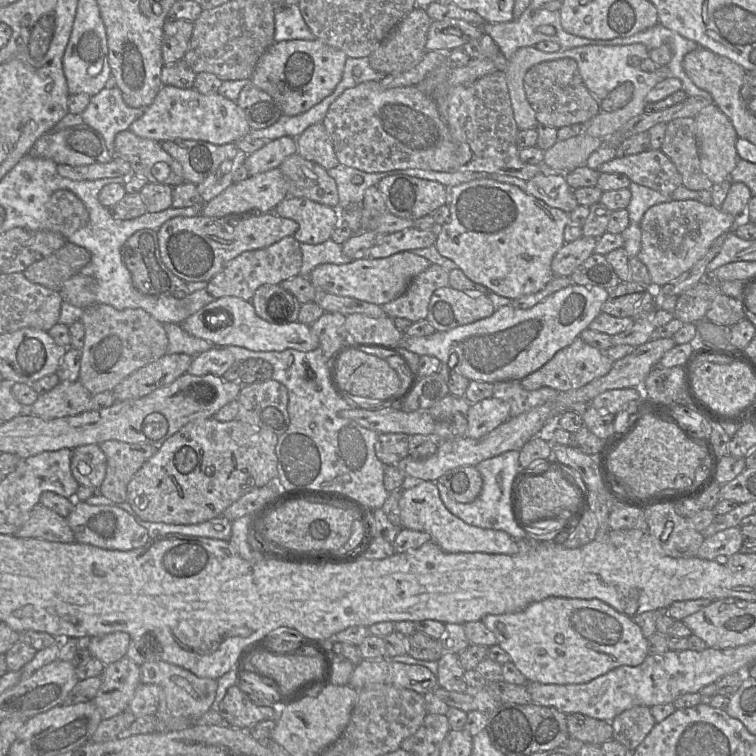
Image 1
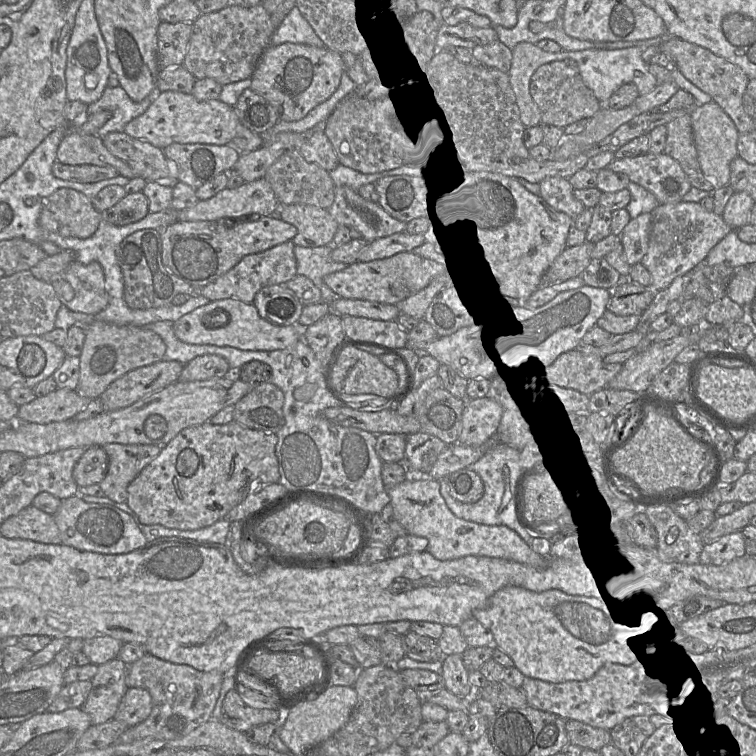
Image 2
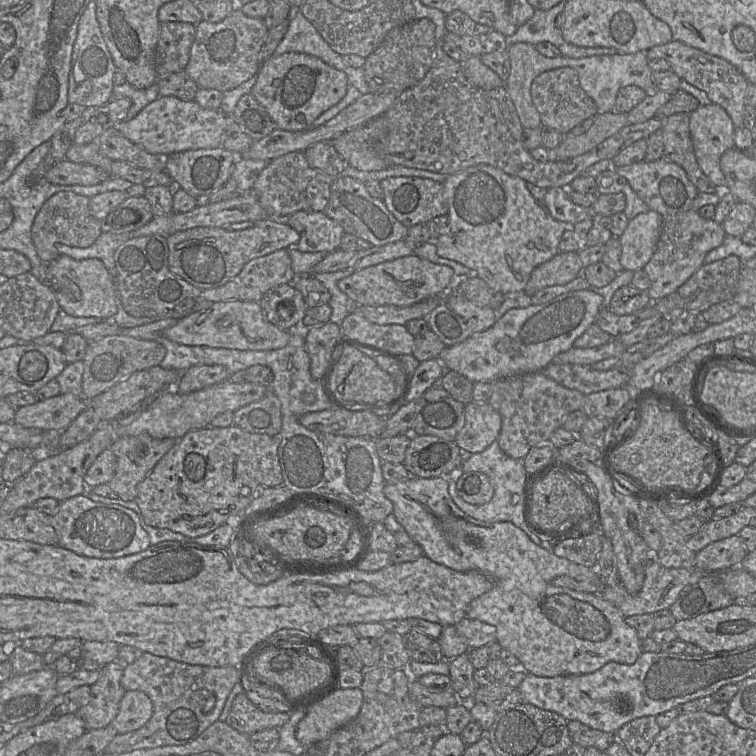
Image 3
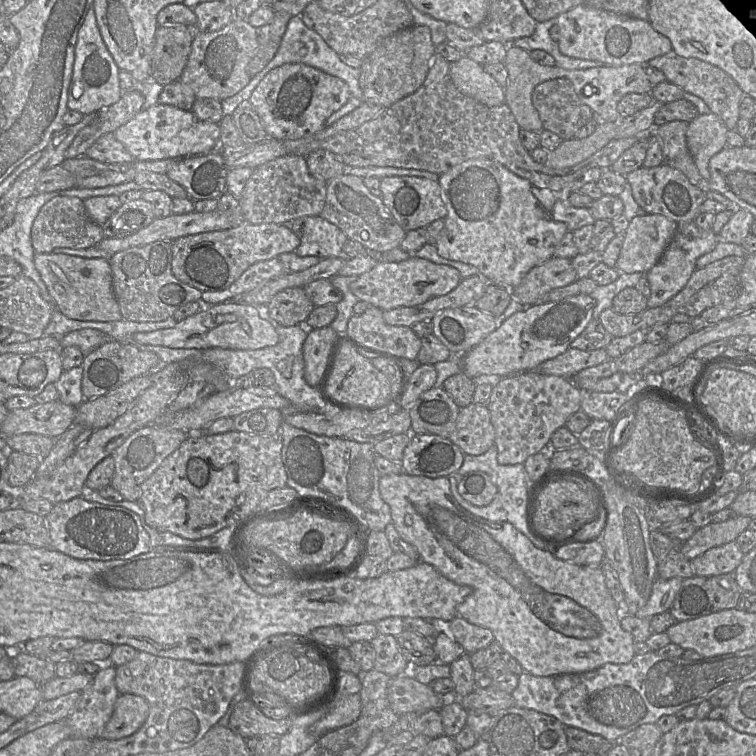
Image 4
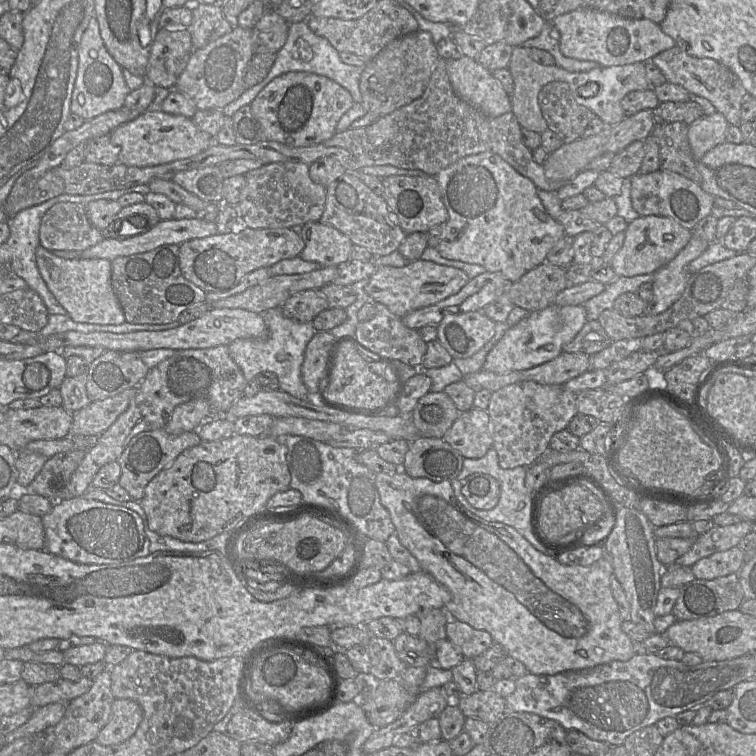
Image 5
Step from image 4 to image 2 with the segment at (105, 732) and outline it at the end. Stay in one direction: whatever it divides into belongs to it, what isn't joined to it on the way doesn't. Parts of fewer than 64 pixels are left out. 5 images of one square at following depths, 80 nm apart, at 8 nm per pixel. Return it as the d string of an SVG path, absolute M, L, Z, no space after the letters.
M128 688L114 719L125 723L129 728L145 721L152 711L152 698L143 688Z

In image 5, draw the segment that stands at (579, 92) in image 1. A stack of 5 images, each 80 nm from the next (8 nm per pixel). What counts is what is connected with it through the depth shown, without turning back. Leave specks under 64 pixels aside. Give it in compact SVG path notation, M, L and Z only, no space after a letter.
M552 81L544 85L539 92L538 101L548 129L563 143L582 138L587 125L596 116L575 101L566 82Z

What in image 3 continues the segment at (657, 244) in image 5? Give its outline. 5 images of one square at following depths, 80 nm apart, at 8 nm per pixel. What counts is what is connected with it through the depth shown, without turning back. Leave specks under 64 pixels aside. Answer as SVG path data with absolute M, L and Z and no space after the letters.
M649 210L629 220L619 237L621 243L620 263L624 270L643 269L652 258L659 240L662 216Z

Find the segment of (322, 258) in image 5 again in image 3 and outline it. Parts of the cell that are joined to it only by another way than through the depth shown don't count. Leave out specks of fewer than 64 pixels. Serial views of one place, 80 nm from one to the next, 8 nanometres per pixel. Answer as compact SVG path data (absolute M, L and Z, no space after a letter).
M298 211L288 216L287 224L299 233L299 242L292 247L301 252L333 252L340 248L345 233L324 212Z

